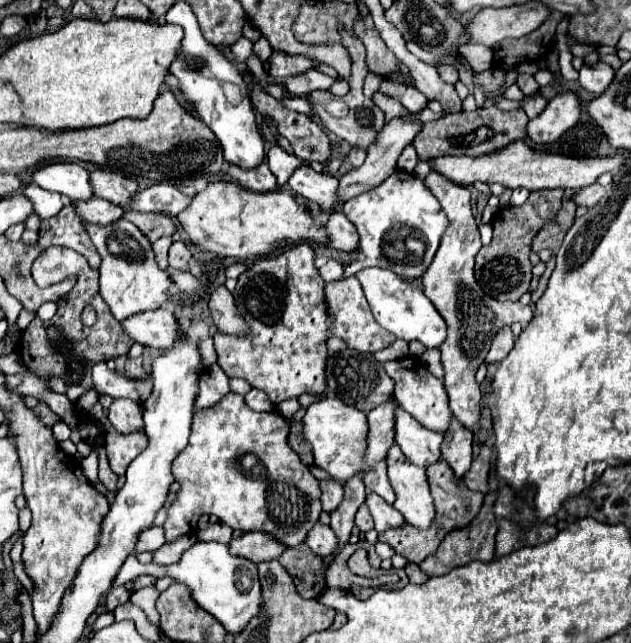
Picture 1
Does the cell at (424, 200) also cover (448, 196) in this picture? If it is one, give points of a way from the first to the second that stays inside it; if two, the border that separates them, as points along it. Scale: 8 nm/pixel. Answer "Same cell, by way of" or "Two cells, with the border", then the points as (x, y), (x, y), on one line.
Two cells, with the border (441, 238), (448, 226), (447, 213), (444, 213), (441, 203), (435, 198), (431, 190), (427, 188), (424, 181)

